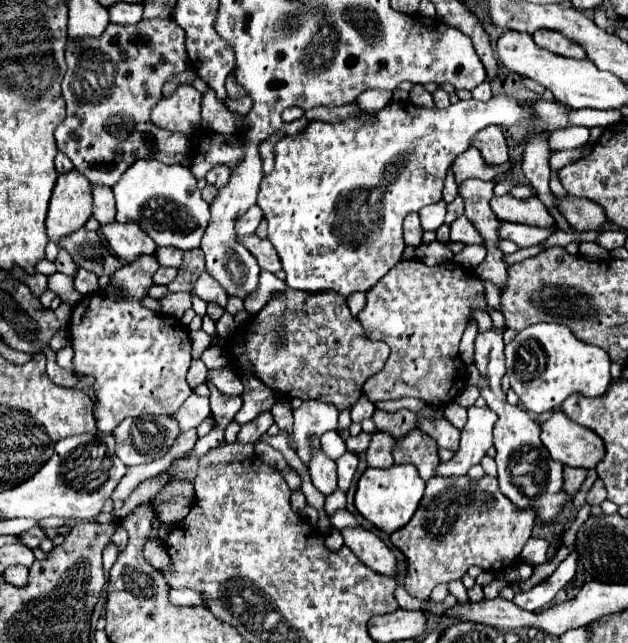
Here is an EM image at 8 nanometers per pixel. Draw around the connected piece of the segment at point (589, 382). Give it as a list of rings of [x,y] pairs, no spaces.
[[[534,323],[534,325],[528,325],[526,329],[522,329],[516,335],[516,339],[510,345],[506,345],[506,375],[510,379],[512,391],[520,397],[526,411],[530,411],[534,415],[540,415],[544,411],[560,407],[562,401],[570,393],[582,393],[586,397],[598,397],[606,391],[608,383],[612,381],[608,355],[596,345],[582,343],[580,339],[574,337],[574,333],[568,327],[558,325],[558,323]]]

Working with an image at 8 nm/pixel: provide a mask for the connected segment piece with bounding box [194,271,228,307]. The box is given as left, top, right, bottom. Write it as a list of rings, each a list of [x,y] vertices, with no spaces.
[[[204,271],[202,275],[200,275],[200,279],[196,281],[196,285],[194,285],[194,291],[196,291],[196,295],[198,297],[202,297],[204,301],[216,301],[216,303],[220,303],[222,307],[226,307],[226,297],[228,297],[228,293],[226,293],[226,289],[222,289],[222,285],[208,273],[208,271]]]

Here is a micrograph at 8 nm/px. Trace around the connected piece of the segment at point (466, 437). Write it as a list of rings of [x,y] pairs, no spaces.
[[[468,407],[468,421],[460,432],[460,451],[448,463],[440,463],[436,467],[436,477],[462,477],[468,473],[472,465],[478,465],[486,451],[492,447],[492,427],[496,423],[496,413],[488,407]]]

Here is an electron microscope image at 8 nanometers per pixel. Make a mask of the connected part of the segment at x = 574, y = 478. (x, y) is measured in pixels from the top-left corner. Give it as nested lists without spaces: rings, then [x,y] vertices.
[[[564,467],[564,489],[570,495],[574,491],[578,491],[578,487],[582,485],[584,479],[586,479],[586,469],[580,469],[580,467]]]

